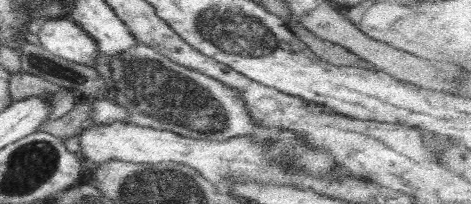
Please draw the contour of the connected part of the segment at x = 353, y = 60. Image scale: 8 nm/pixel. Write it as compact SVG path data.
M290 18L286 21L289 28L318 56L332 65L346 65L346 67L362 67L372 71L379 69L369 61L362 59L353 51L336 45L330 41L324 41L308 31L298 20Z

